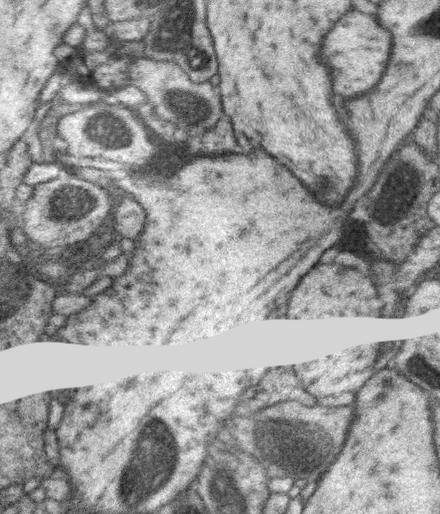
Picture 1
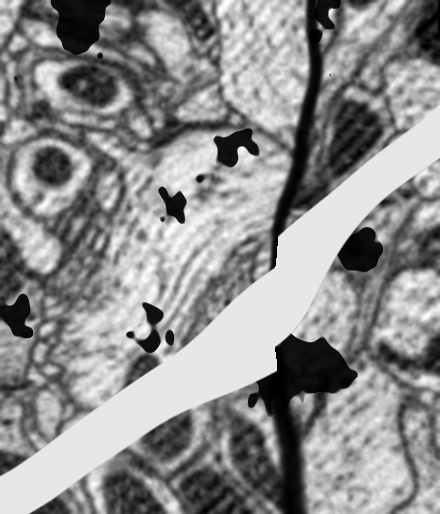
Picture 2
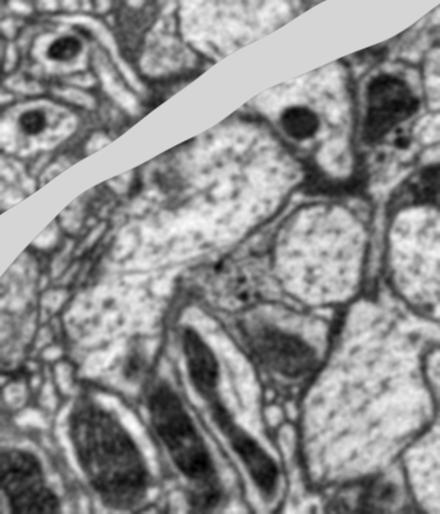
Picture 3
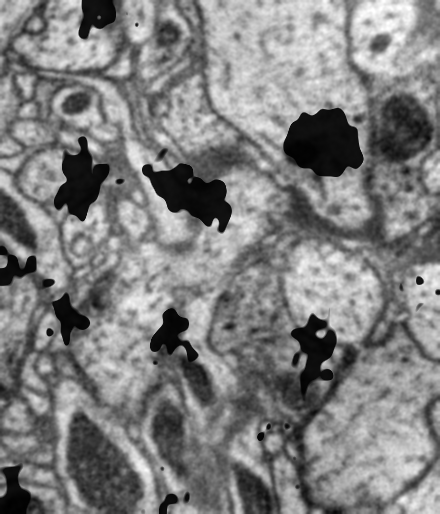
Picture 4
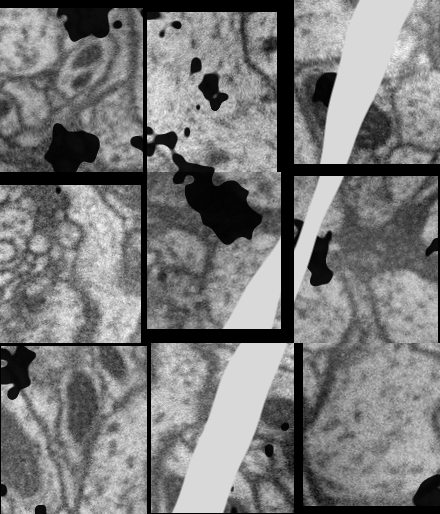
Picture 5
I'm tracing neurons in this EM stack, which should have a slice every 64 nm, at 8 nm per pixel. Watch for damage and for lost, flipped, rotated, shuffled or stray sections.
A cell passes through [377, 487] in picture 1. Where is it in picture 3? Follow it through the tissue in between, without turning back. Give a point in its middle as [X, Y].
[368, 405]

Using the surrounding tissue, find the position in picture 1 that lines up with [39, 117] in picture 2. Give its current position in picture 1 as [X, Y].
[63, 162]

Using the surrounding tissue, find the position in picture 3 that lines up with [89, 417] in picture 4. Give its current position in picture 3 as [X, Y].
[88, 385]

